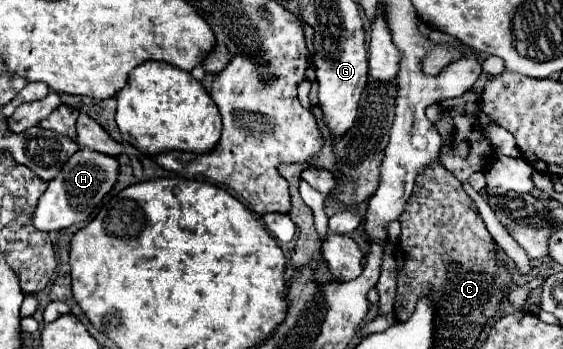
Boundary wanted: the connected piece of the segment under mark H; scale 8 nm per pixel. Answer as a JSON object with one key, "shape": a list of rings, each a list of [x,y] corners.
{"shape":[[[78,149],[60,169],[60,173],[48,181],[48,189],[38,201],[34,211],[34,227],[40,231],[60,231],[74,223],[82,223],[90,217],[94,207],[112,189],[118,177],[118,161],[110,155],[102,155],[92,149]]]}

